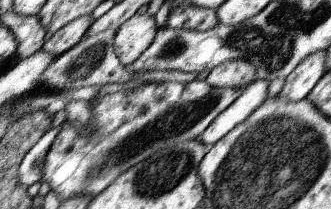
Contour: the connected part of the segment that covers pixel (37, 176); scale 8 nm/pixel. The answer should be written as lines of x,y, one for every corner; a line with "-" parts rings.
61,125
47,131
37,143
26,153
18,170
18,183
27,188
42,179
42,164
46,153
55,140
56,134
61,129

